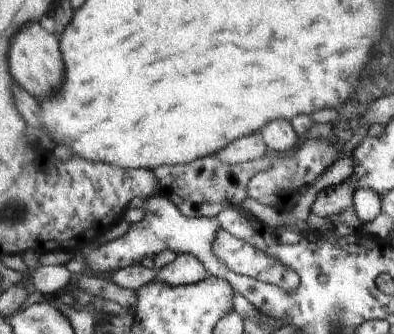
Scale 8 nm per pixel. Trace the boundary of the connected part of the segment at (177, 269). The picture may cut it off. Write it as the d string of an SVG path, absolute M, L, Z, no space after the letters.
M189 254L177 255L174 261L157 270L155 281L161 281L169 287L195 285L203 281L208 273L197 257Z

